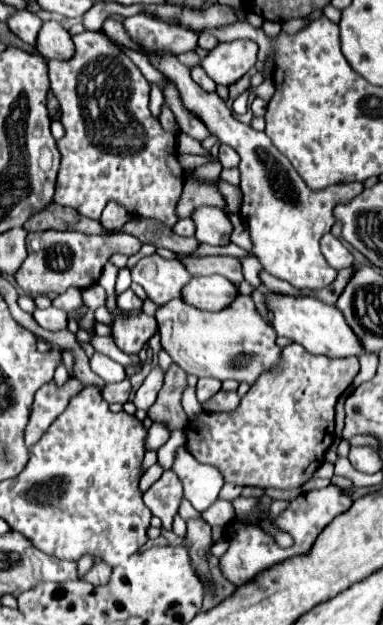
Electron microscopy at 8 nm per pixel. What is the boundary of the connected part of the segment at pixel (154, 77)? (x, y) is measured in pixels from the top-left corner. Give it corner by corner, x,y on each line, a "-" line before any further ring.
121,48
135,64
139,64
139,68
141,68
141,72
143,72
143,76
151,82
151,84
161,84
164,81
164,77
149,64
149,60
143,56
143,54
139,54
139,52
133,52
133,50
127,50
127,48

